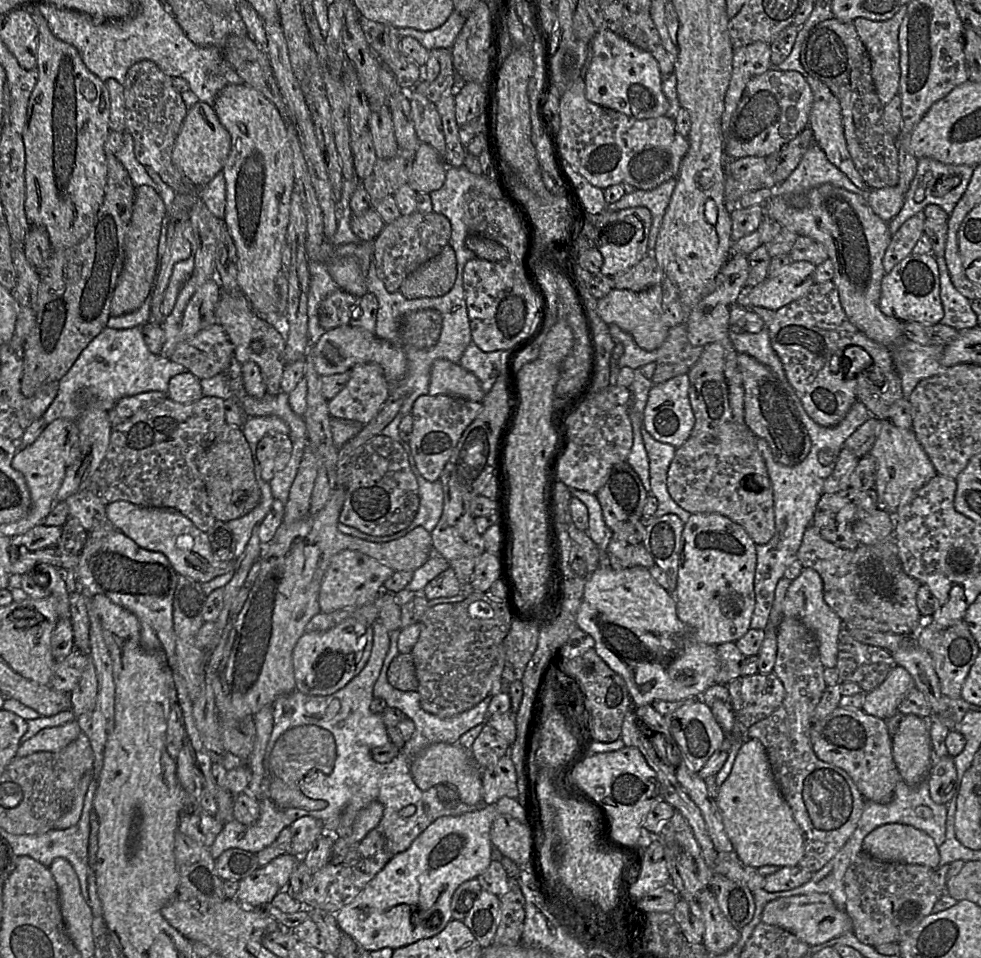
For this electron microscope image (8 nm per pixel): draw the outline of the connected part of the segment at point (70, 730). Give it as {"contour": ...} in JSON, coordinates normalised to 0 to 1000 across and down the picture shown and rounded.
{"contour":[[[78,753],[64,758],[46,760],[37,767],[21,776],[17,790],[25,790],[36,785],[59,784],[77,772],[84,763]]]}

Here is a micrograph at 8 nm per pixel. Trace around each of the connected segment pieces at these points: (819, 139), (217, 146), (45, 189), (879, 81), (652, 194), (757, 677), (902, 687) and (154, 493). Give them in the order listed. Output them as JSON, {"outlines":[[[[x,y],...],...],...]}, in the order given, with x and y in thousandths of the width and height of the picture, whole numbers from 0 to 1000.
{"outlines":[[[[821,79],[821,81],[827,91],[830,102],[824,129],[828,137],[829,149],[836,153],[843,166],[859,180],[872,194],[882,200],[886,200],[888,197],[885,196],[872,175],[863,156],[855,104],[850,100],[847,94],[834,82],[829,81],[828,79]]],[[[204,105],[192,114],[176,153],[175,169],[204,198],[226,180],[234,154],[235,142],[224,128],[216,110]]],[[[37,4],[21,7],[32,15],[40,30],[38,87],[29,105],[21,139],[25,156],[25,223],[31,235],[47,239],[53,261],[62,261],[80,255],[89,246],[105,211],[109,190],[106,152],[113,138],[112,100],[107,86],[88,70],[80,52],[53,35]]],[[[924,5],[907,20],[902,22],[888,22],[882,19],[873,19],[869,24],[874,35],[882,47],[888,61],[888,77],[893,92],[894,99],[902,111],[911,100],[916,97],[917,89],[917,52],[916,52],[916,28],[924,15]]],[[[685,185],[663,198],[646,198],[638,201],[630,210],[618,214],[617,219],[629,220],[644,216],[659,216],[663,219],[665,233],[661,247],[661,265],[665,265],[676,225],[688,197],[690,186]]],[[[788,703],[756,705],[741,713],[740,717],[743,723],[743,734],[751,755],[751,763],[747,765],[759,765],[761,760],[786,746],[800,729],[798,713]]],[[[914,694],[898,715],[882,723],[878,741],[897,751],[906,751],[915,743],[918,732],[932,717],[932,710],[928,703]]],[[[207,413],[203,418],[195,421],[181,421],[170,414],[166,419],[162,420],[161,422],[153,426],[144,427],[139,431],[137,431],[131,436],[119,443],[118,445],[114,445],[112,462],[107,478],[105,479],[104,483],[99,490],[91,510],[107,528],[111,525],[124,522],[130,523],[135,526],[145,529],[179,531],[182,534],[185,534],[188,539],[193,541],[202,552],[204,552],[209,556],[212,556],[212,554],[216,552],[221,543],[217,539],[215,529],[213,527],[213,521],[209,504],[201,486],[201,477],[217,461],[219,456],[226,450],[226,448],[229,445],[230,438],[229,438],[228,418],[221,413]]]]}

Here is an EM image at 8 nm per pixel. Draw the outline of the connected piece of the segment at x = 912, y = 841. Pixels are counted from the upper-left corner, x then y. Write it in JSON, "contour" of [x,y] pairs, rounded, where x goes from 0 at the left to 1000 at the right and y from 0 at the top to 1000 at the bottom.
{"contour":[[[902,860],[888,867],[880,877],[880,889],[902,900],[936,902],[953,907],[957,886],[943,868],[923,860]]]}

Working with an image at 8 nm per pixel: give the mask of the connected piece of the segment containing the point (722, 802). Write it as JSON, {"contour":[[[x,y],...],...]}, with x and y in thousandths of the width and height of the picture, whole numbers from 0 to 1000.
{"contour":[[[758,771],[741,813],[730,823],[729,835],[747,888],[761,904],[813,904],[820,892],[817,866],[797,832],[774,772]]]}

